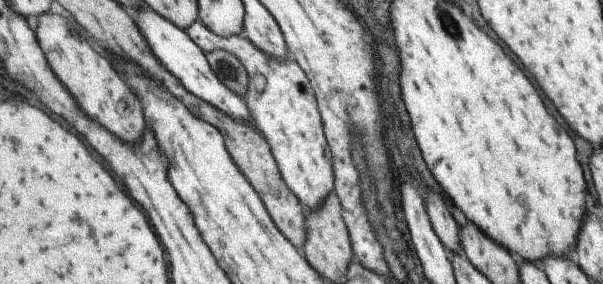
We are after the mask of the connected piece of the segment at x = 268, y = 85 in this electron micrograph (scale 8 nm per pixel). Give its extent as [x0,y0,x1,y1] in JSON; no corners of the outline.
[188,19,336,212]

